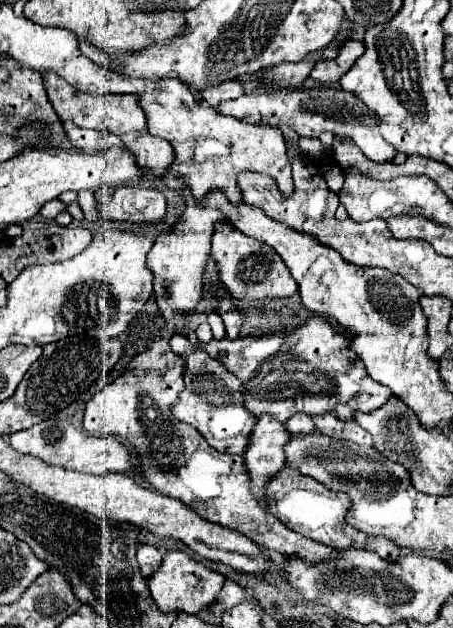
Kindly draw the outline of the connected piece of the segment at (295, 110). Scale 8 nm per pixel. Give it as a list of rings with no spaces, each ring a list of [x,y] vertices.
[[[294,88],[294,92],[274,92],[274,94],[244,94],[236,100],[220,102],[216,108],[222,116],[234,116],[238,120],[246,120],[248,124],[270,124],[276,128],[288,126],[300,138],[318,138],[322,132],[332,132],[334,136],[348,136],[362,150],[366,158],[372,162],[392,162],[398,154],[398,148],[388,144],[378,128],[378,118],[354,96],[352,92],[342,92],[342,88]]]

